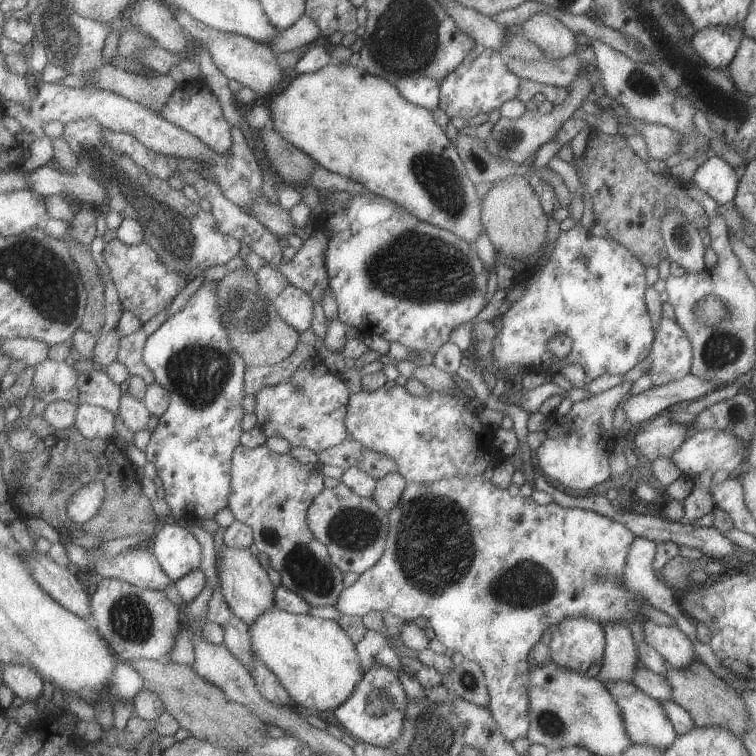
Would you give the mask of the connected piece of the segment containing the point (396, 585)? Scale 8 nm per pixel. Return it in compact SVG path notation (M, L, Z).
M479 473L472 477L442 478L430 483L407 481L400 494L397 506L394 506L393 510L388 512L388 517L387 541L383 556L375 565L361 573L359 580L353 586L346 587L335 606L336 610L341 615L356 614L363 616L369 610L377 610L382 615L388 612L393 616L403 618L404 621L412 621L417 616L428 620L427 625L434 630L434 638L441 642L443 646L446 646L449 653L459 651L465 659L476 662L481 667L490 698L488 709L491 711L501 734L509 742L525 737L528 731L528 678L530 670L528 669L527 652L541 638L543 632L552 629L564 618L571 617L585 617L601 626L607 623L628 625L631 620L639 620L641 623L645 623L648 620L641 612L641 602L649 605L644 596L641 593L627 590L620 579L626 565L630 542L633 542L635 536L627 530L626 526L596 512L578 508L566 509L555 502L539 505L531 497L522 497L521 494L511 496L507 489L495 486Z

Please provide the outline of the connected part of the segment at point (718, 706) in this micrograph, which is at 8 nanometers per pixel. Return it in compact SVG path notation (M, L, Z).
M695 660L688 667L680 669L669 666L665 678L672 692L671 700L690 714L695 727L721 727L741 740L746 729L750 726L750 718L745 703L742 701L740 694L735 693L735 690L725 683L723 679L717 678L704 663L701 663L700 660Z

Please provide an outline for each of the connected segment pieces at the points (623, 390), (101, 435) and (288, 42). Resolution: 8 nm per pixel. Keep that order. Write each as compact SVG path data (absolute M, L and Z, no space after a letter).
M629 381L619 382L619 384L599 394L582 401L575 401L564 416L554 415L554 422L545 431L545 437L557 436L559 428L555 426L556 423L561 424L567 432L575 432L576 435L567 438L567 452L565 454L561 454L557 450L559 446L551 446L553 440L544 440L532 454L537 470L563 490L575 494L587 493L592 486L612 476L608 463L612 445L616 440L615 436L612 435L612 414L616 405L628 394L630 388Z
M81 403L77 409L76 427L87 438L109 440L116 436L115 415L109 409Z
M303 14L293 26L282 30L271 46L277 54L289 52L289 50L297 50L313 44L321 35L323 36L321 27L316 24L316 21L309 15Z

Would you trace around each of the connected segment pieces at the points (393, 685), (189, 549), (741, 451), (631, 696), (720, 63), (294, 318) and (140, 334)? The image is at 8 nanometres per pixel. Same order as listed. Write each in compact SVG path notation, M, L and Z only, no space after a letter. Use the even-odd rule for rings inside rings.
M375 663L363 676L355 692L344 705L335 710L335 716L346 733L364 743L387 748L392 746L402 733L407 704L406 695L397 674L391 669Z
M177 522L163 526L153 548L161 566L175 582L197 570L203 560L199 539Z
M703 429L691 431L670 460L682 475L694 478L704 470L711 474L717 470L729 473L745 460L746 452L747 447L731 433Z
M617 681L603 684L617 703L626 735L632 743L654 746L656 749L662 749L663 752L677 738L678 734L665 716L665 711L658 700L641 692L633 683Z
M715 25L694 31L690 45L709 68L725 71L743 38L741 29Z
M290 283L273 302L285 322L294 329L302 333L311 328L315 302L306 290Z
M139 329L120 340L118 361L128 370L129 374L143 377L149 384L155 382L155 373L147 366L144 359L144 348L147 342L145 330Z

